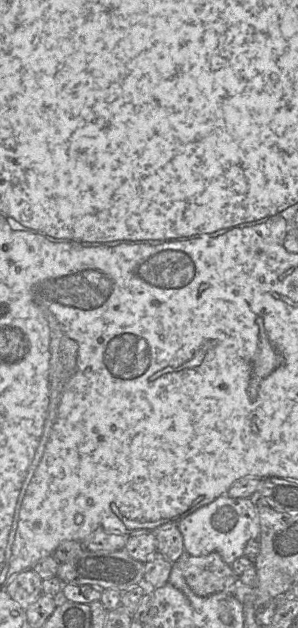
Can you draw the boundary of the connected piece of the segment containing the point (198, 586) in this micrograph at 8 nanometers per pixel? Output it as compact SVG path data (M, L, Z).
M185 552L178 561L187 585L197 596L233 590L239 583L239 577L217 552L199 557Z

